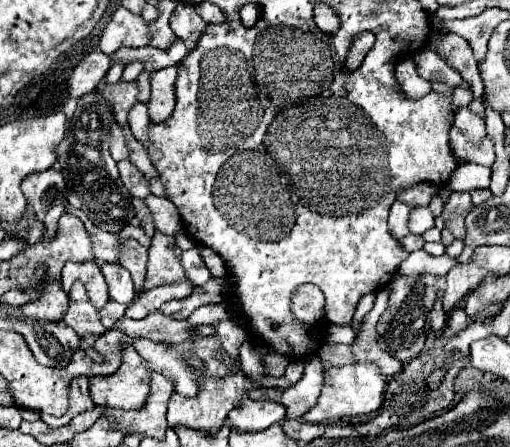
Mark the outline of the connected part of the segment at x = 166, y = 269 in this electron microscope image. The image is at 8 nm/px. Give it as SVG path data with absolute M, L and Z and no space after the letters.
M156 232L152 238L152 246L148 250L148 274L142 290L188 280L186 272L182 270L180 256L182 248L176 244L176 238Z

